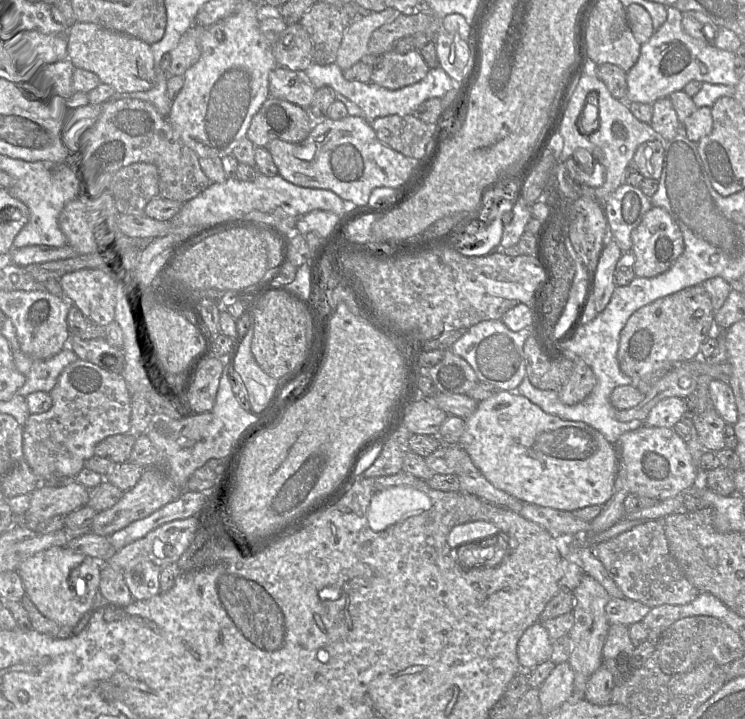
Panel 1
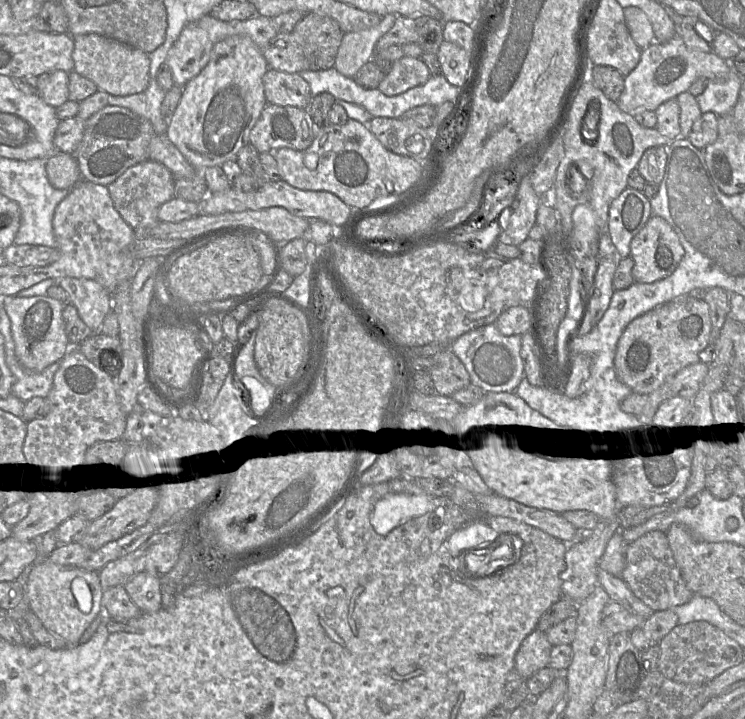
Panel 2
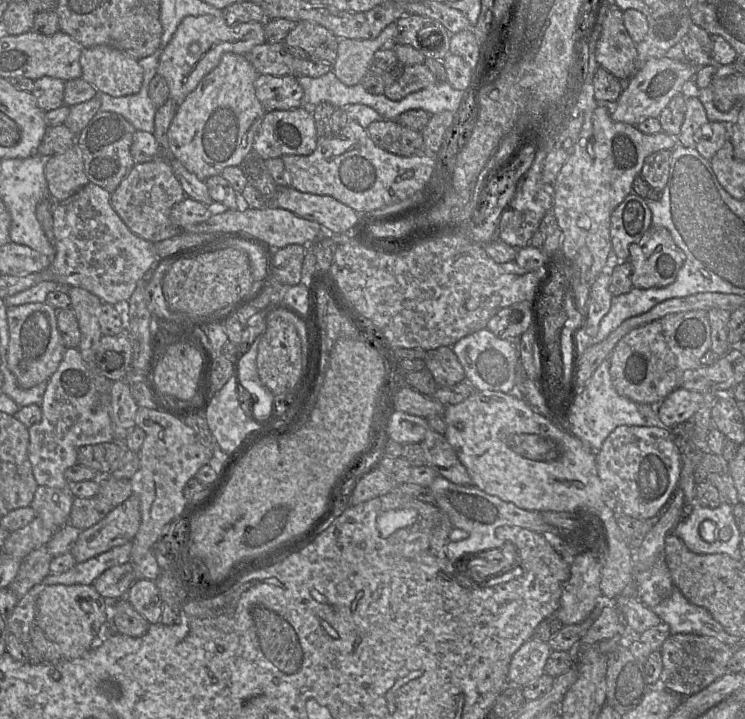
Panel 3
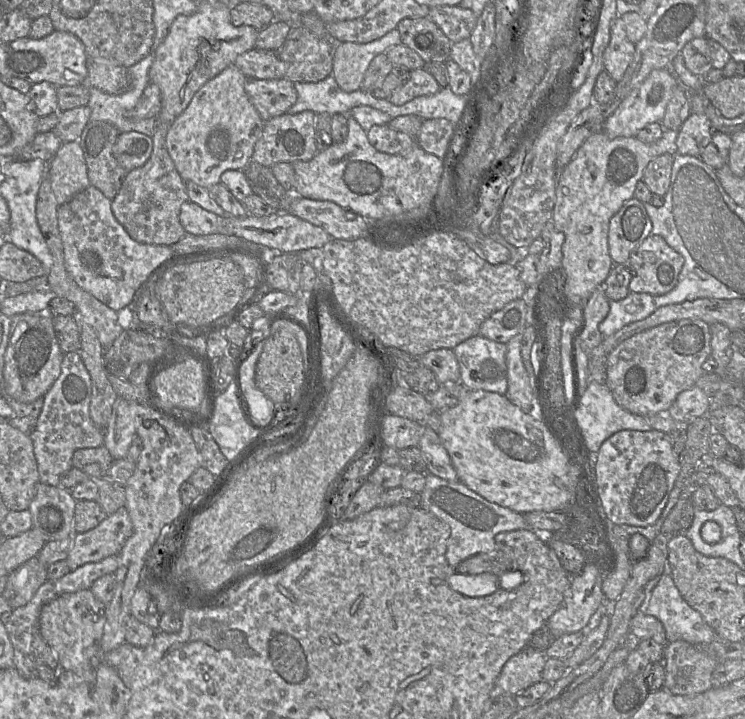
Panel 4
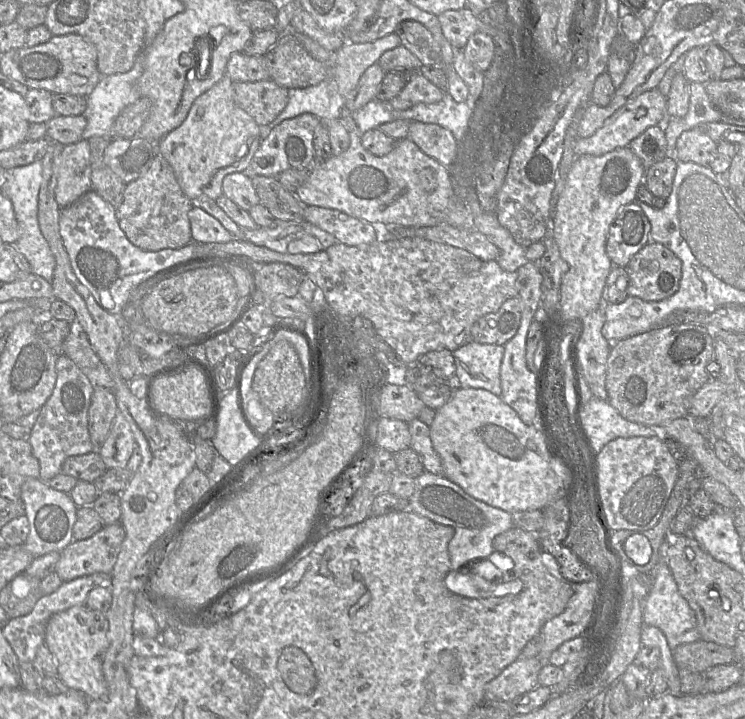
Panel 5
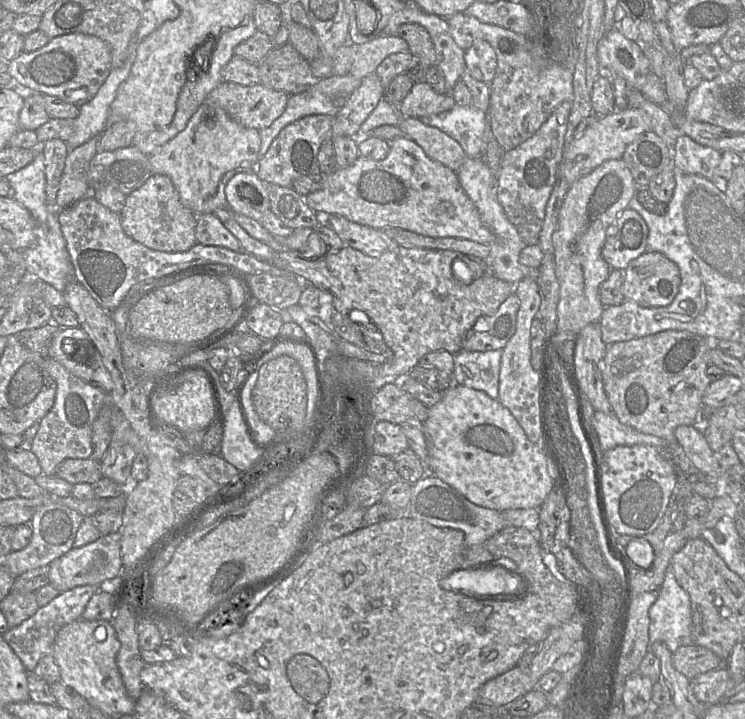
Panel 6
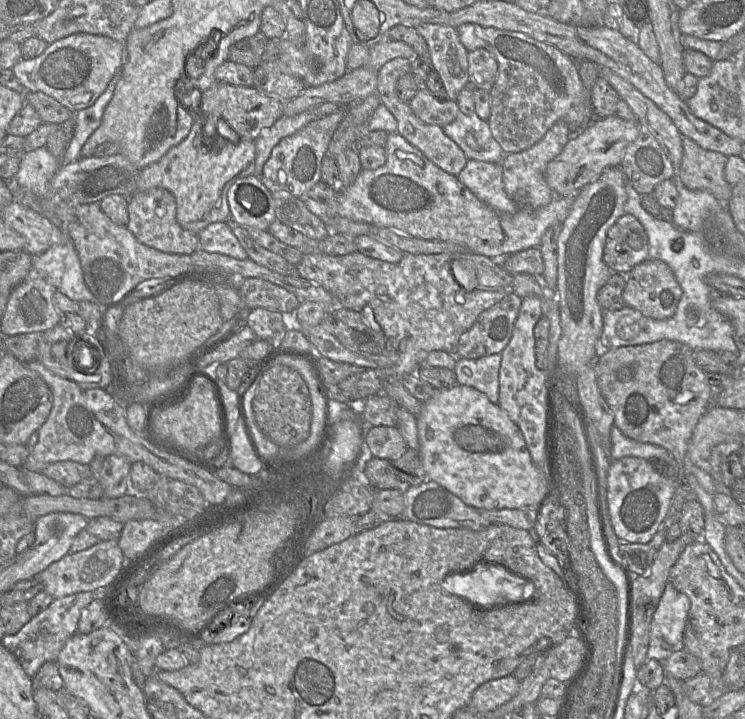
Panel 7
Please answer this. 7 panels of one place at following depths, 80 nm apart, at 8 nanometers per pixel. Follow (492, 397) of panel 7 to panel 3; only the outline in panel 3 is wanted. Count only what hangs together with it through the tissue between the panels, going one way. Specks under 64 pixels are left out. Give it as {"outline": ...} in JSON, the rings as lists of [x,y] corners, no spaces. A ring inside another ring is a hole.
{"outline":[[[485,328],[460,339],[451,348],[464,369],[466,380],[477,391],[514,393],[519,365],[515,340],[500,339]]]}

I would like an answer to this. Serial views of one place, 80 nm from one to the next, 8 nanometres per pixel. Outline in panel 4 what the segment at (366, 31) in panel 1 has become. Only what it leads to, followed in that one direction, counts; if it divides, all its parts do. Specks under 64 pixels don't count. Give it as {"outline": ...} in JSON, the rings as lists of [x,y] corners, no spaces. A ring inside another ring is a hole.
{"outline":[[[397,28],[369,43],[339,42],[333,50],[333,68],[331,75],[345,92],[361,89],[364,75],[371,61],[389,48],[400,43]]]}

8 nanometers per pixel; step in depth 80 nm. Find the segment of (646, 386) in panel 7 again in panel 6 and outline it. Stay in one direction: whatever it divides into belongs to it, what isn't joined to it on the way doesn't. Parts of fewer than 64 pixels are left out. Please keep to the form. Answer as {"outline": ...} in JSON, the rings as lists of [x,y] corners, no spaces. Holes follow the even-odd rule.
{"outline":[[[666,330],[608,345],[602,380],[612,411],[620,422],[665,440],[676,440],[678,426],[693,426],[711,383],[706,373],[711,343],[708,338],[686,330]]]}

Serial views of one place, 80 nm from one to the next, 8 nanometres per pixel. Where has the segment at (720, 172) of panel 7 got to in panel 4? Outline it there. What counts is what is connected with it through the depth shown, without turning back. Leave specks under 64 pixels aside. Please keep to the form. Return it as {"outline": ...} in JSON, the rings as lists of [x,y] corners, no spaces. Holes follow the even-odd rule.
{"outline":[[[691,113],[679,130],[677,153],[700,157],[703,149],[712,142],[713,126],[705,113]]]}

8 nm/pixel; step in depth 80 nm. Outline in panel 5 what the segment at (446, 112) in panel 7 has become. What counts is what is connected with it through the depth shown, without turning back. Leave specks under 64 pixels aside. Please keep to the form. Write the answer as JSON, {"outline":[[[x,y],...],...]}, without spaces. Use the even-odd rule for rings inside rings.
{"outline":[[[419,73],[389,103],[393,109],[406,110],[418,103],[431,104],[439,102],[443,95],[443,91]]]}

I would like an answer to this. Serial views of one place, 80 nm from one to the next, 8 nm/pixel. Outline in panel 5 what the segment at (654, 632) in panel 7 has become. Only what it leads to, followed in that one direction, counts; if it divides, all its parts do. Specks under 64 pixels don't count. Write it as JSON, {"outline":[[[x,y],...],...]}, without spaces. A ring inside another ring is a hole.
{"outline":[[[662,560],[651,574],[650,591],[644,600],[644,624],[659,628],[665,635],[670,649],[673,651],[681,644],[701,640],[697,629],[694,611],[687,600],[680,594],[667,561]]]}

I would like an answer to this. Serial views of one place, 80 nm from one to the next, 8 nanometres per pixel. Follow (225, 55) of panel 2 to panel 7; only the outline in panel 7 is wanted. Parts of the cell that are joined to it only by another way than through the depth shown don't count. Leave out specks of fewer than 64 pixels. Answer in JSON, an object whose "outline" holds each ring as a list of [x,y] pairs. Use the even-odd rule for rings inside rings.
{"outline":[[[191,112],[193,123],[187,137],[170,148],[157,162],[140,170],[137,191],[164,188],[176,200],[176,219],[186,230],[198,234],[215,222],[226,222],[230,218],[227,192],[239,178],[254,174],[255,142],[240,139],[232,143],[225,138],[215,142],[218,148],[210,149],[204,143],[203,116]]]}

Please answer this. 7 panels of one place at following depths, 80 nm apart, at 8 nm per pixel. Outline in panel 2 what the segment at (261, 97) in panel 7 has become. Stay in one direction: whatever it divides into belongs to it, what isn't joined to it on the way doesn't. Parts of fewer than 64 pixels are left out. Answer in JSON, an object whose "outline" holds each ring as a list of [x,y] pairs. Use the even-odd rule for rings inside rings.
{"outline":[[[268,69],[263,77],[268,104],[306,109],[312,99],[310,86],[299,73]]]}

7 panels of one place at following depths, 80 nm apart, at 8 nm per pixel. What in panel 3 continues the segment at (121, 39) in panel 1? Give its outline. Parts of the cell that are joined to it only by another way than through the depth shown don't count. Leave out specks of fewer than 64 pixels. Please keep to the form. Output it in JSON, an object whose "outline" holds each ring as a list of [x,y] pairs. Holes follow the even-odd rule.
{"outline":[[[107,45],[84,48],[80,56],[81,78],[92,84],[98,92],[113,97],[136,94],[143,82],[143,68],[139,61],[127,53]]]}

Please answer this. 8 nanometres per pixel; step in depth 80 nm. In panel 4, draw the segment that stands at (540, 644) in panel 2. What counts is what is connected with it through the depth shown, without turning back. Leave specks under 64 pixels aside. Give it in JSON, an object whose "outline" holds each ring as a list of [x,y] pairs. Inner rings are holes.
{"outline":[[[530,646],[510,657],[496,680],[496,692],[516,696],[539,682],[542,680],[542,671],[547,658],[545,651]]]}

